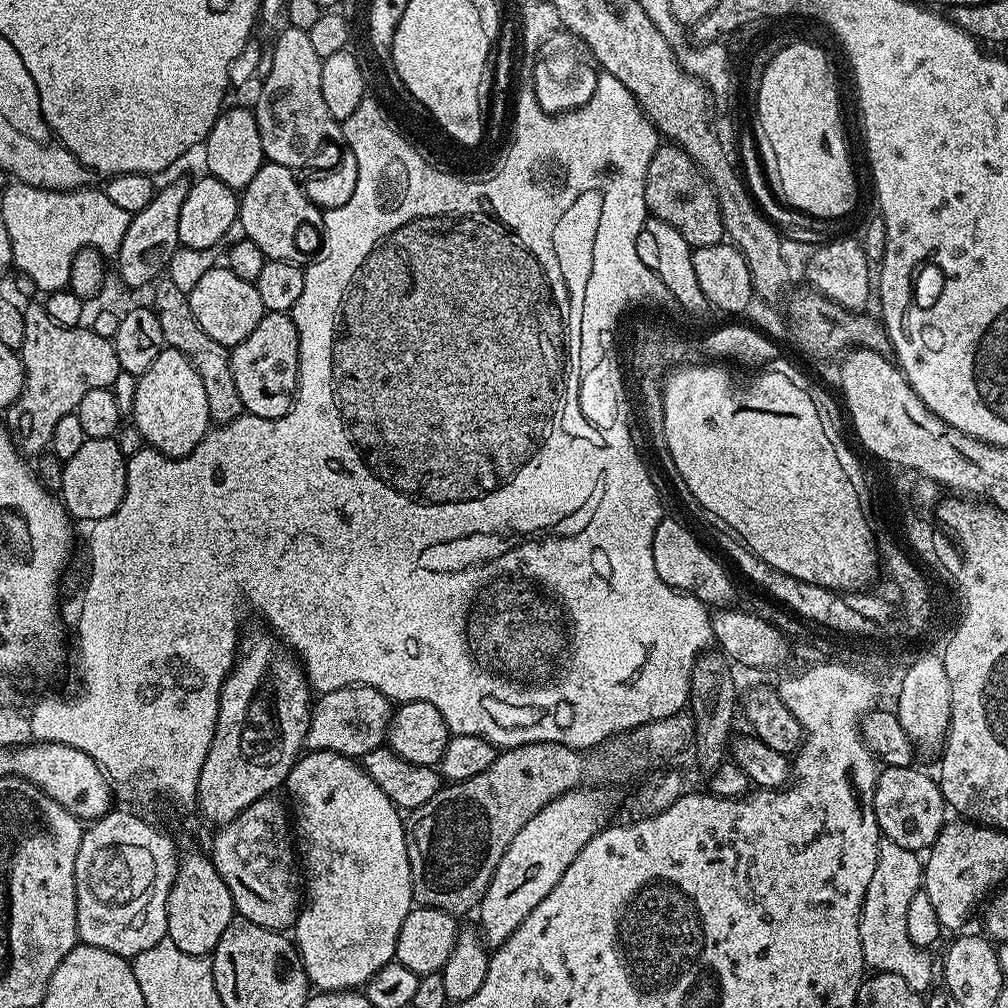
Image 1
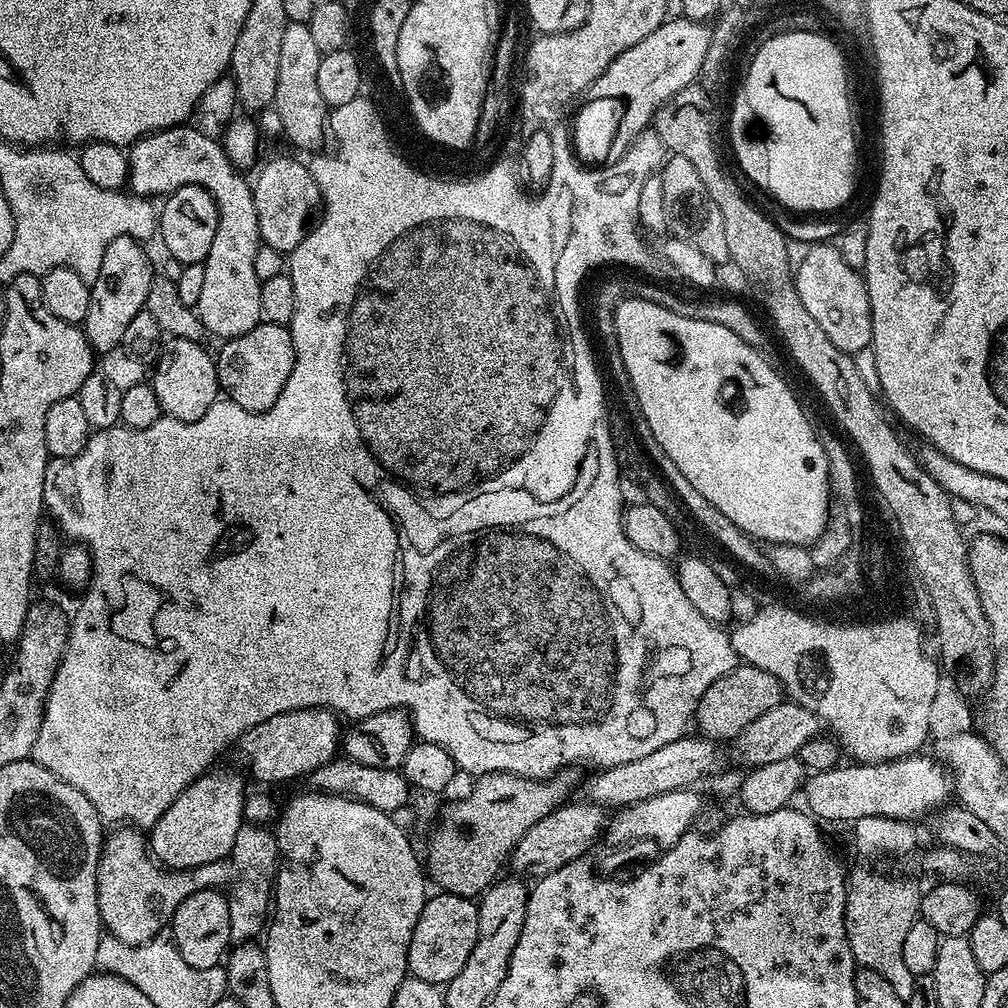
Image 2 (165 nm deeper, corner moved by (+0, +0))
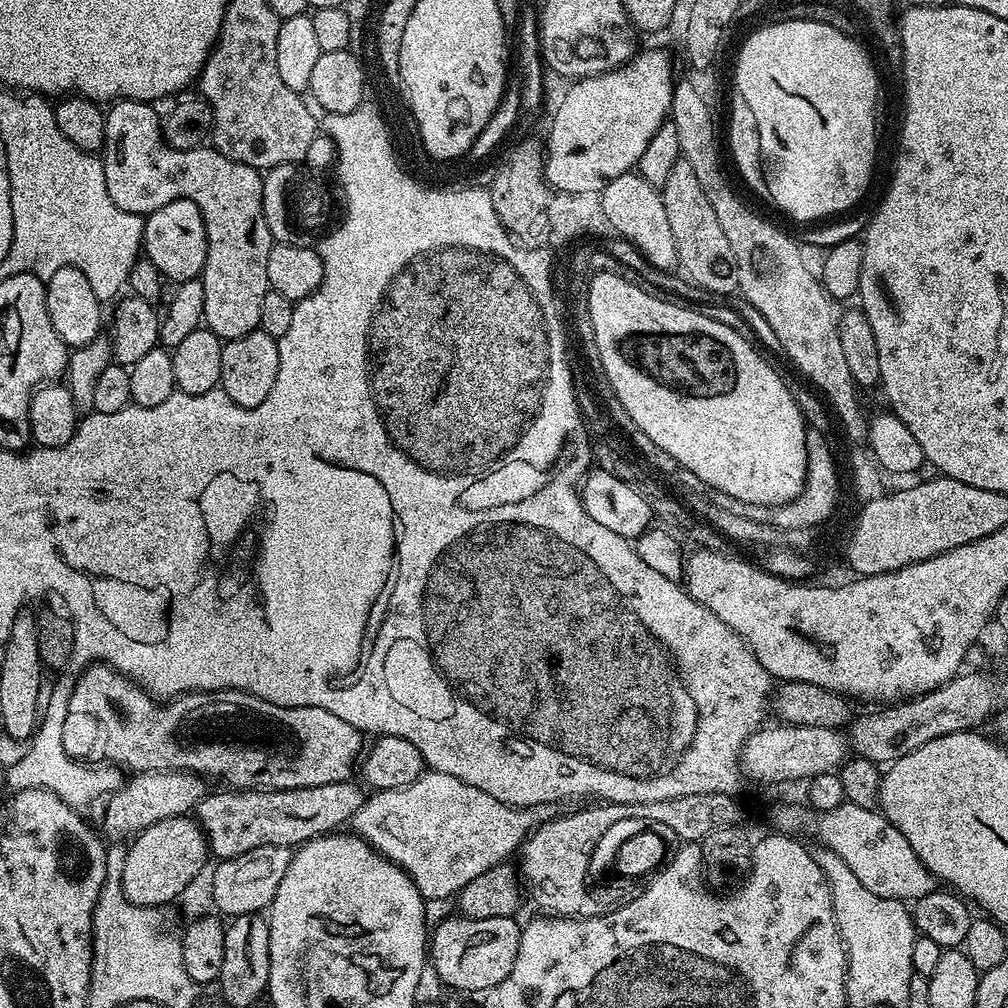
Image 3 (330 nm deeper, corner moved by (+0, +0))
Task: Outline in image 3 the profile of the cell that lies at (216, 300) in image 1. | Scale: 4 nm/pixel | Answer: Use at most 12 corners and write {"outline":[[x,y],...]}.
{"outline":[[147,100],[104,113],[106,190],[147,218],[206,222],[203,323],[259,329],[274,243],[264,177],[215,146],[164,143]]}

